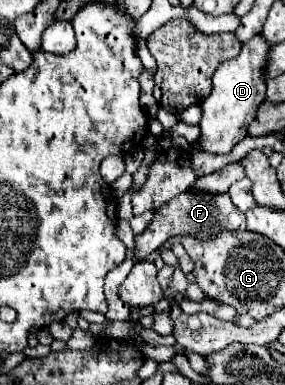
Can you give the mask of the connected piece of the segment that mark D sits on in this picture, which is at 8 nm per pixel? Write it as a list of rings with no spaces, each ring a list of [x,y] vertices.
[[[254,36],[252,40],[242,44],[242,52],[238,58],[224,62],[216,74],[214,74],[214,86],[212,92],[202,100],[202,120],[200,120],[200,138],[196,140],[198,148],[210,154],[228,154],[244,136],[248,130],[248,124],[254,120],[254,114],[258,106],[266,100],[266,82],[262,66],[266,64],[268,54],[266,42],[262,42],[260,36]]]

